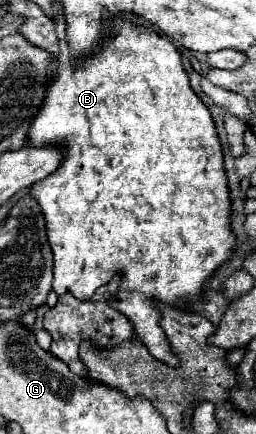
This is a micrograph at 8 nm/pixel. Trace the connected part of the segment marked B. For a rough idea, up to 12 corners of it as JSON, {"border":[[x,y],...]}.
{"border":[[125,22],[29,128],[53,290],[115,301],[179,366],[155,302],[233,256],[209,108]]}

